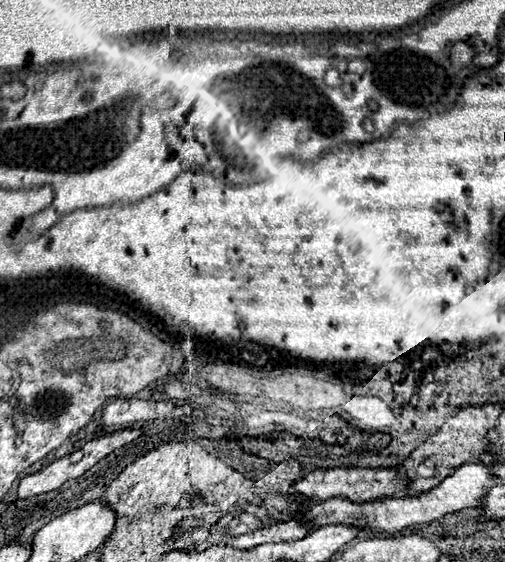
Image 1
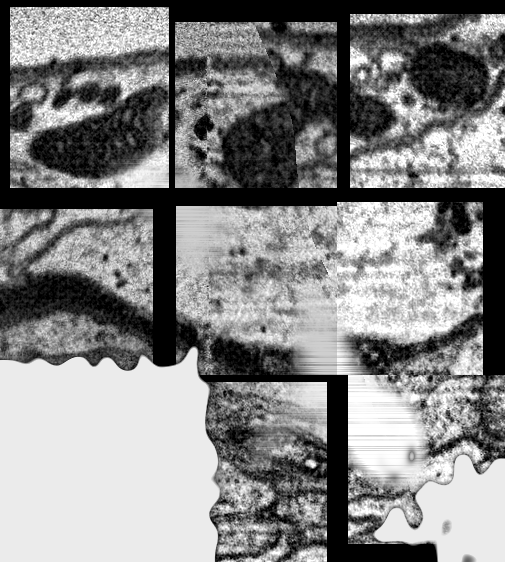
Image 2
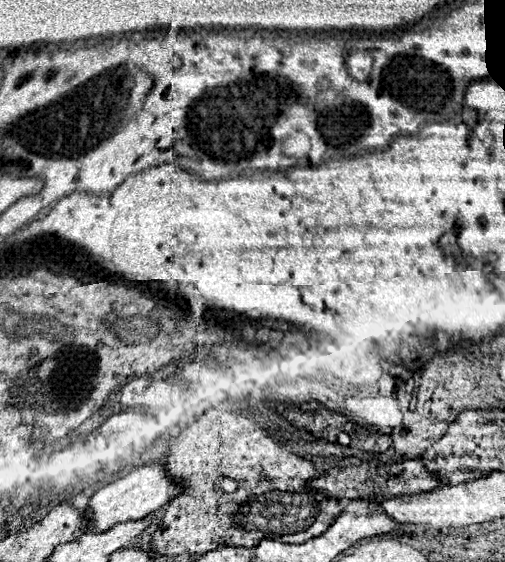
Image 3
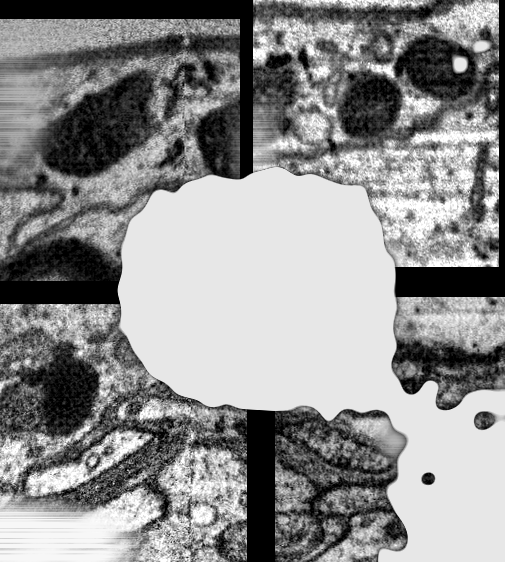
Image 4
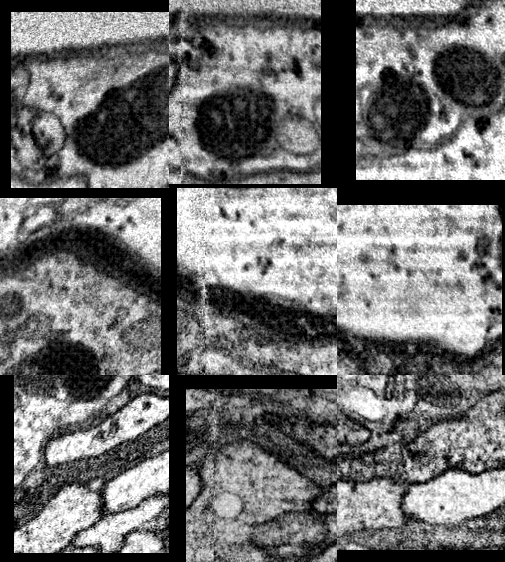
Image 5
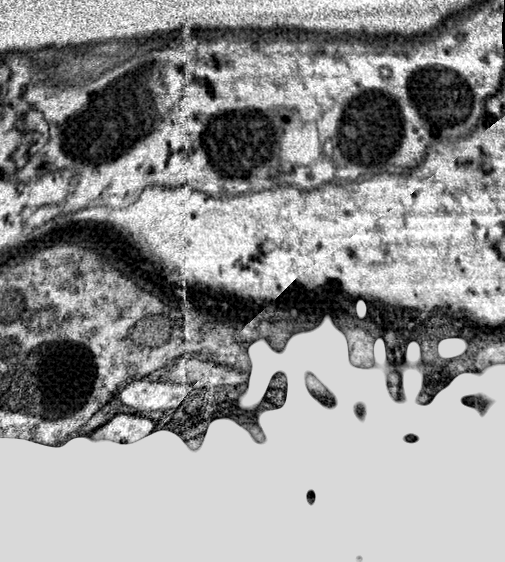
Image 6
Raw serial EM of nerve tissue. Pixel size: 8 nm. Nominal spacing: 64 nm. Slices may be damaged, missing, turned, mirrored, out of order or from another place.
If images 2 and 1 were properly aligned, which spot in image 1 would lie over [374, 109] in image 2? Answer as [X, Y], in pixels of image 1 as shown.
[339, 114]

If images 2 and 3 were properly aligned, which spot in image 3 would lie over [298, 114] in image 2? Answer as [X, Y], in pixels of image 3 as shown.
[272, 111]

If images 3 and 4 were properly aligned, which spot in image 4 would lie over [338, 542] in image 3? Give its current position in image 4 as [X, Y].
[335, 561]

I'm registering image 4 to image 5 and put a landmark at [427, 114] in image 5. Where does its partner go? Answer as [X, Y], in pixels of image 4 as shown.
[403, 107]

